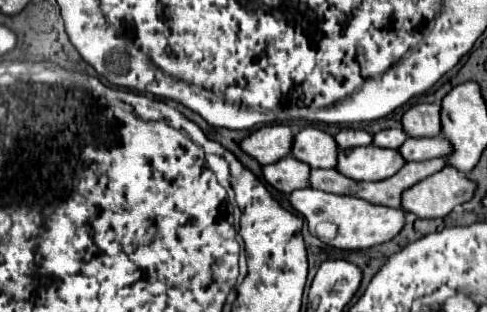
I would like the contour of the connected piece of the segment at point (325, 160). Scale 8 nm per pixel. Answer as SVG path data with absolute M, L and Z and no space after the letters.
M313 126L303 128L295 134L291 144L293 158L309 164L311 168L335 168L337 166L337 146L335 140Z

